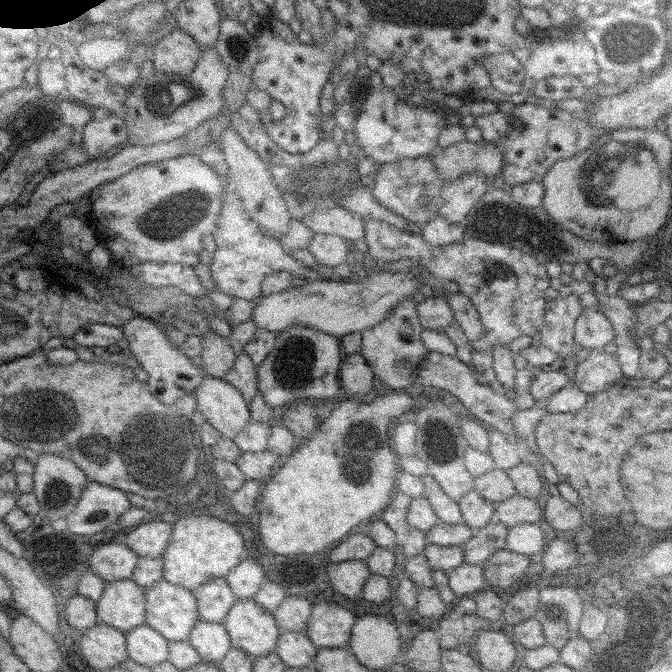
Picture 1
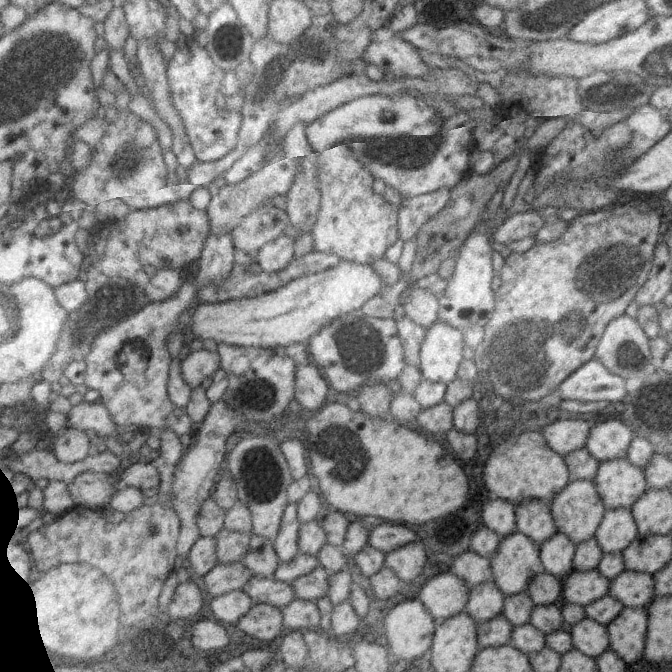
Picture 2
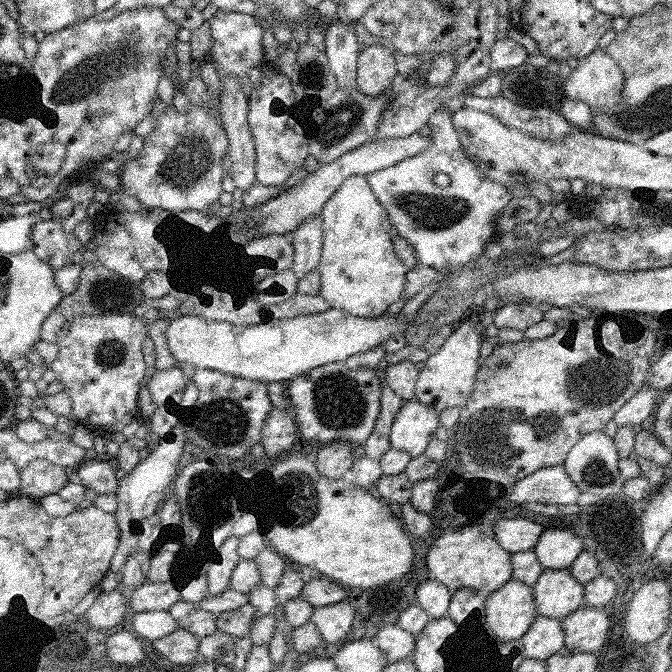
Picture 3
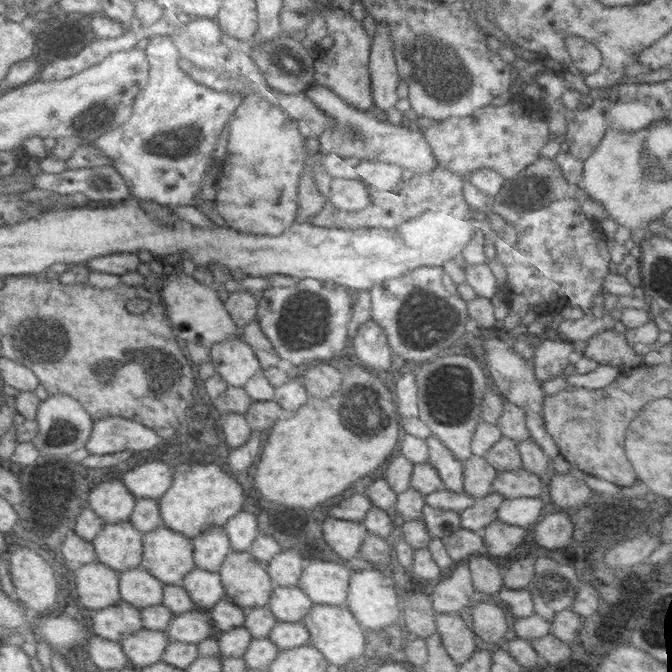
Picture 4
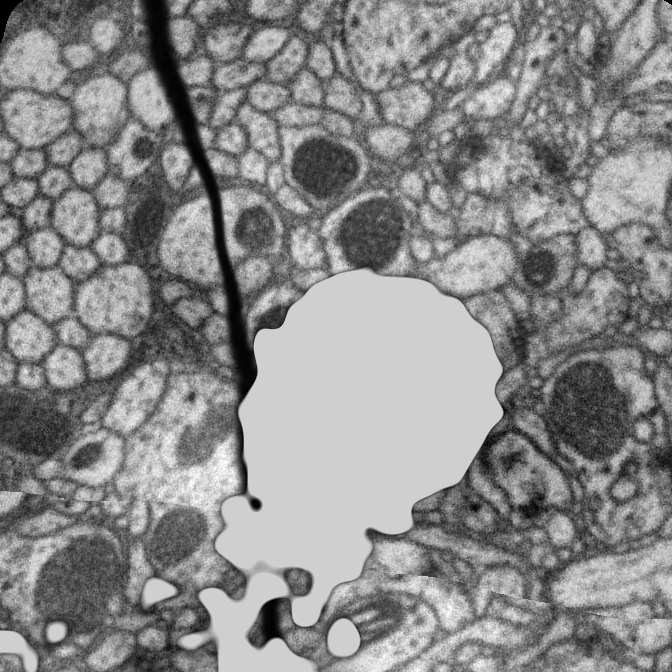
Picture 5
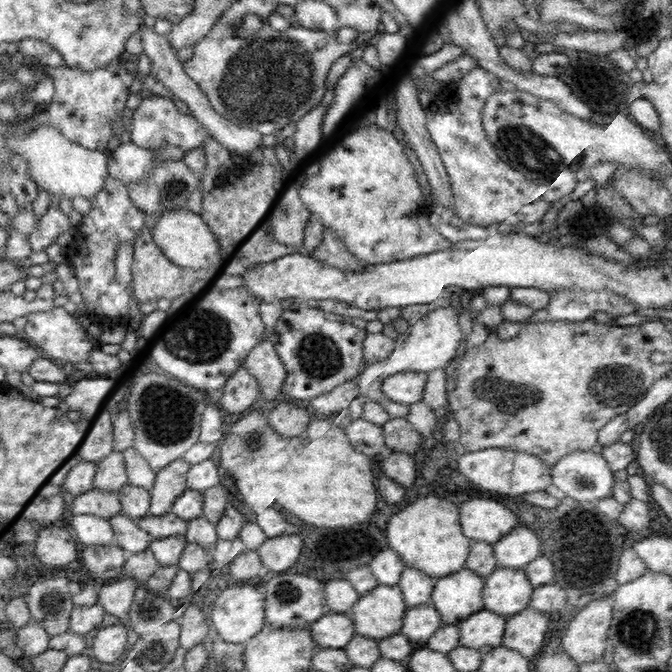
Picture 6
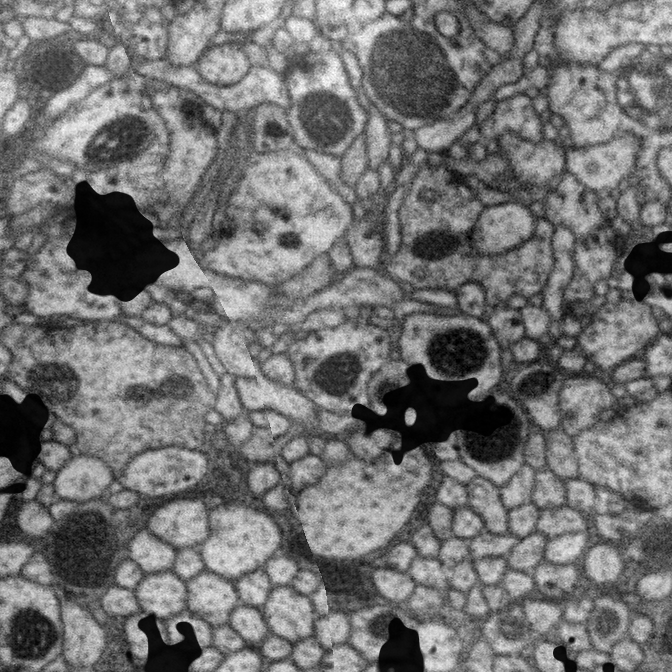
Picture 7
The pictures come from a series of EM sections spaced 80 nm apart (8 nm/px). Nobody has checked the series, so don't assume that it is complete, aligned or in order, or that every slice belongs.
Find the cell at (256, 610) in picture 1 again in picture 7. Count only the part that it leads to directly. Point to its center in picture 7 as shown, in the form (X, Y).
(289, 615)

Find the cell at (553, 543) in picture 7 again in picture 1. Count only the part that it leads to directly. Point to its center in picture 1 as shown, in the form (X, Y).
(527, 539)

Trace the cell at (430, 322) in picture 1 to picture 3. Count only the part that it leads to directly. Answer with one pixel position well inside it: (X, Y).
(166, 385)

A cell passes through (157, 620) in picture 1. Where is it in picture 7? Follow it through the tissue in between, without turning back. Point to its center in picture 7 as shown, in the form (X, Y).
(211, 597)

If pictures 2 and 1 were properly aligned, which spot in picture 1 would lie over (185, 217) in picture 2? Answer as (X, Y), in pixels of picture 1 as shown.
(389, 176)

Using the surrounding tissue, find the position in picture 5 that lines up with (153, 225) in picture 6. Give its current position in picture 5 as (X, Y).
(524, 242)

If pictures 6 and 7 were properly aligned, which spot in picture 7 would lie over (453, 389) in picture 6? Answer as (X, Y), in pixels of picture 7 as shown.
(212, 392)

